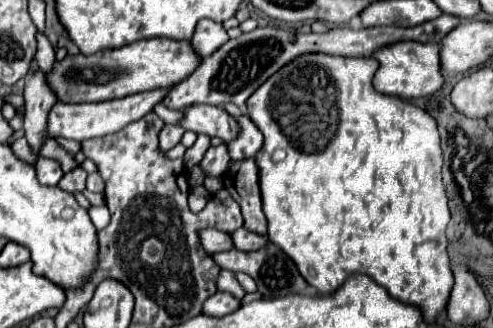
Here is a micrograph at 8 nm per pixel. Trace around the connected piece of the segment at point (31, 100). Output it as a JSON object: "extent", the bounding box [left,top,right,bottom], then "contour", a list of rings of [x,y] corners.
{"extent":[25,72,57,156],"contour":[[[29,72],[25,76],[25,138],[35,156],[47,140],[47,110],[57,102],[55,94],[45,84],[43,72]]]}

